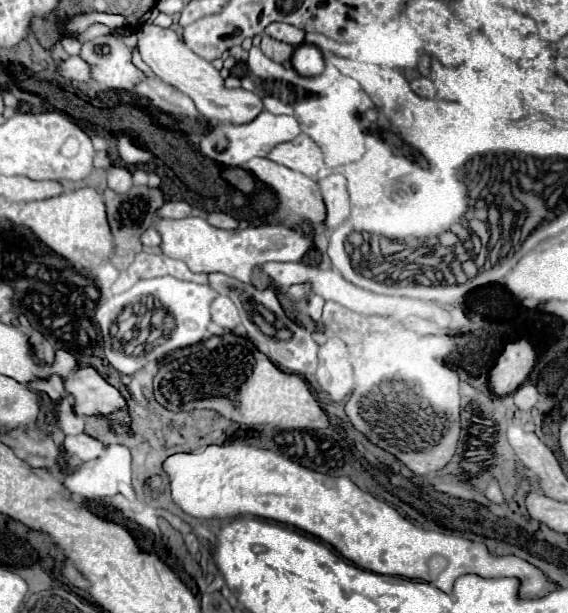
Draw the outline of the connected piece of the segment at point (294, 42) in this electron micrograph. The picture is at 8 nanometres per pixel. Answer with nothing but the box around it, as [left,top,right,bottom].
[267,22,305,46]

